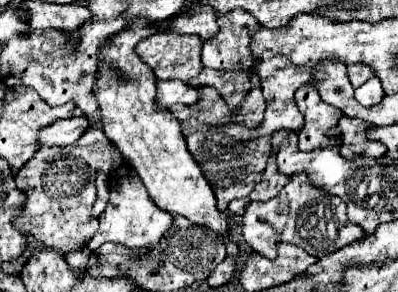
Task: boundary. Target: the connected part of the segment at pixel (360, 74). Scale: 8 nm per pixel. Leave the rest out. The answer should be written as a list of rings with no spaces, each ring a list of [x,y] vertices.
[[[349,64],[347,74],[349,74],[349,80],[351,80],[351,84],[355,88],[361,86],[363,82],[367,82],[367,78],[373,76],[373,72],[371,72],[371,68],[367,64]]]

